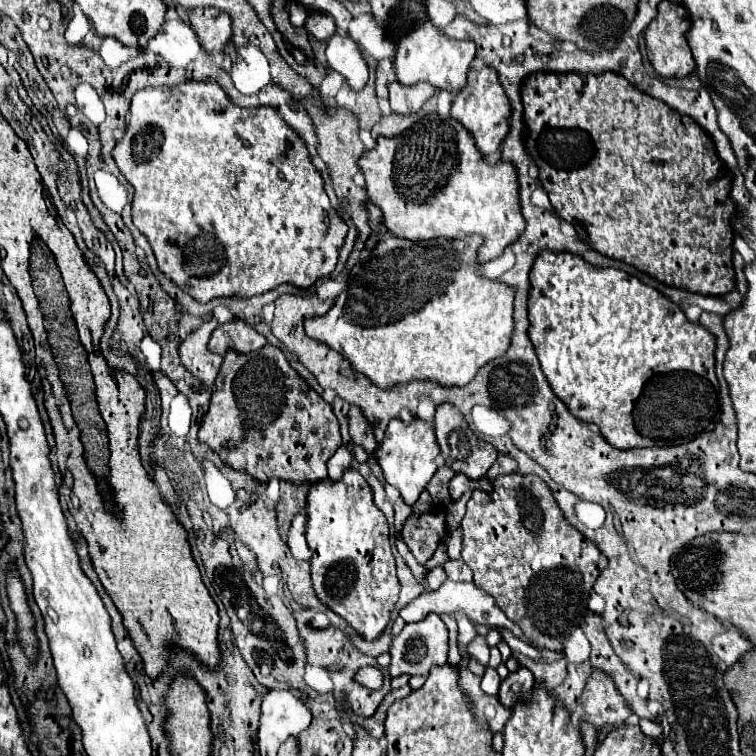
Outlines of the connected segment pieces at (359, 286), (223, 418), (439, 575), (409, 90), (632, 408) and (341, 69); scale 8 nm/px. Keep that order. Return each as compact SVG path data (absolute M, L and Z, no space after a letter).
M479 236L431 242L385 238L337 296L333 308L321 318L305 320L307 336L337 350L351 362L353 370L367 374L377 388L387 390L413 380L431 380L443 388L465 386L483 364L505 354L513 330L513 288L481 276L477 264L479 246Z
M265 344L261 350L251 354L237 354L235 350L225 354L215 380L209 410L199 426L199 442L219 454L227 466L247 472L259 484L265 484L271 478L285 482L323 482L327 480L327 460L343 444L339 422L331 410L331 404L309 388L289 366L285 354L271 344Z
M443 564L435 566L435 568L427 574L427 586L429 586L429 590L437 590L445 580L447 580L447 574L445 574Z
M399 82L389 84L389 102L391 102L391 110L401 114L401 116L409 116L409 114L417 114L421 110L421 106L435 94L433 86L429 84L415 84L415 86L403 86Z
M543 250L533 268L531 268L531 290L529 290L529 340L535 346L537 358L541 362L541 370L555 392L557 398L563 400L567 410L581 422L595 424L599 432L605 436L605 440L613 448L637 448L637 446L673 446L691 442L701 434L701 430L711 430L719 418L719 384L715 376L715 336L705 330L699 322L689 322L679 306L675 306L671 300L667 300L663 294L659 294L655 288L649 288L641 284L637 278L629 276L623 270L617 268L599 268L583 262L579 256L573 256L569 252L549 252Z
M335 34L327 42L325 54L327 54L329 68L335 70L337 74L341 74L345 78L345 82L349 86L353 86L353 90L361 90L361 86L365 86L367 64L363 60L357 44L349 36Z

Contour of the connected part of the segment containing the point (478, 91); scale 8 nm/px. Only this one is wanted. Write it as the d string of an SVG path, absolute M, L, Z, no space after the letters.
M489 66L473 68L467 74L467 86L453 96L453 104L451 104L451 118L461 122L465 126L465 130L471 132L477 150L481 150L481 154L485 154L485 158L489 154L497 152L501 140L505 138L505 134L509 130L509 124L507 124L509 112L511 112L511 106L505 96L505 90L499 84L497 72Z

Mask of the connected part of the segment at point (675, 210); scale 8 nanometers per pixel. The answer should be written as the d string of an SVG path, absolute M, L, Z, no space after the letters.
M615 72L531 74L521 84L521 100L525 152L537 164L539 182L561 220L581 226L599 254L623 260L663 284L713 296L733 290L733 228L729 220L735 214L735 204L729 198L731 176L697 122L637 90Z

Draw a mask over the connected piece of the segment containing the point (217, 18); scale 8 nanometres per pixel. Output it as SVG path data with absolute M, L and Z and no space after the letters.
M195 8L189 14L191 28L207 54L221 52L231 40L231 18L215 8Z

